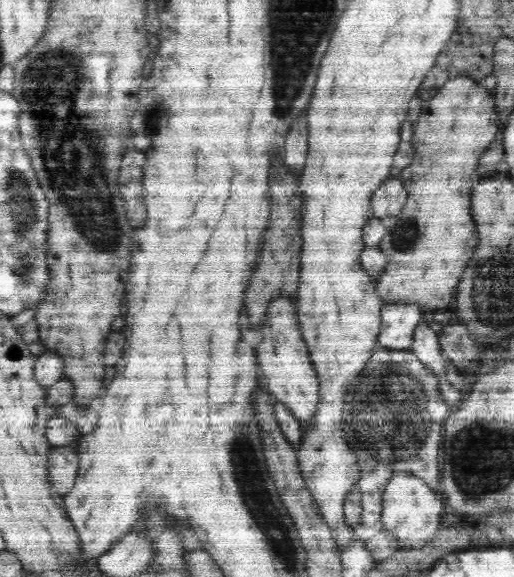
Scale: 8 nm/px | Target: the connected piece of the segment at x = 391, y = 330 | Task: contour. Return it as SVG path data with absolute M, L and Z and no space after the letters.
M383 304L378 344L395 351L409 351L424 309L415 304Z

